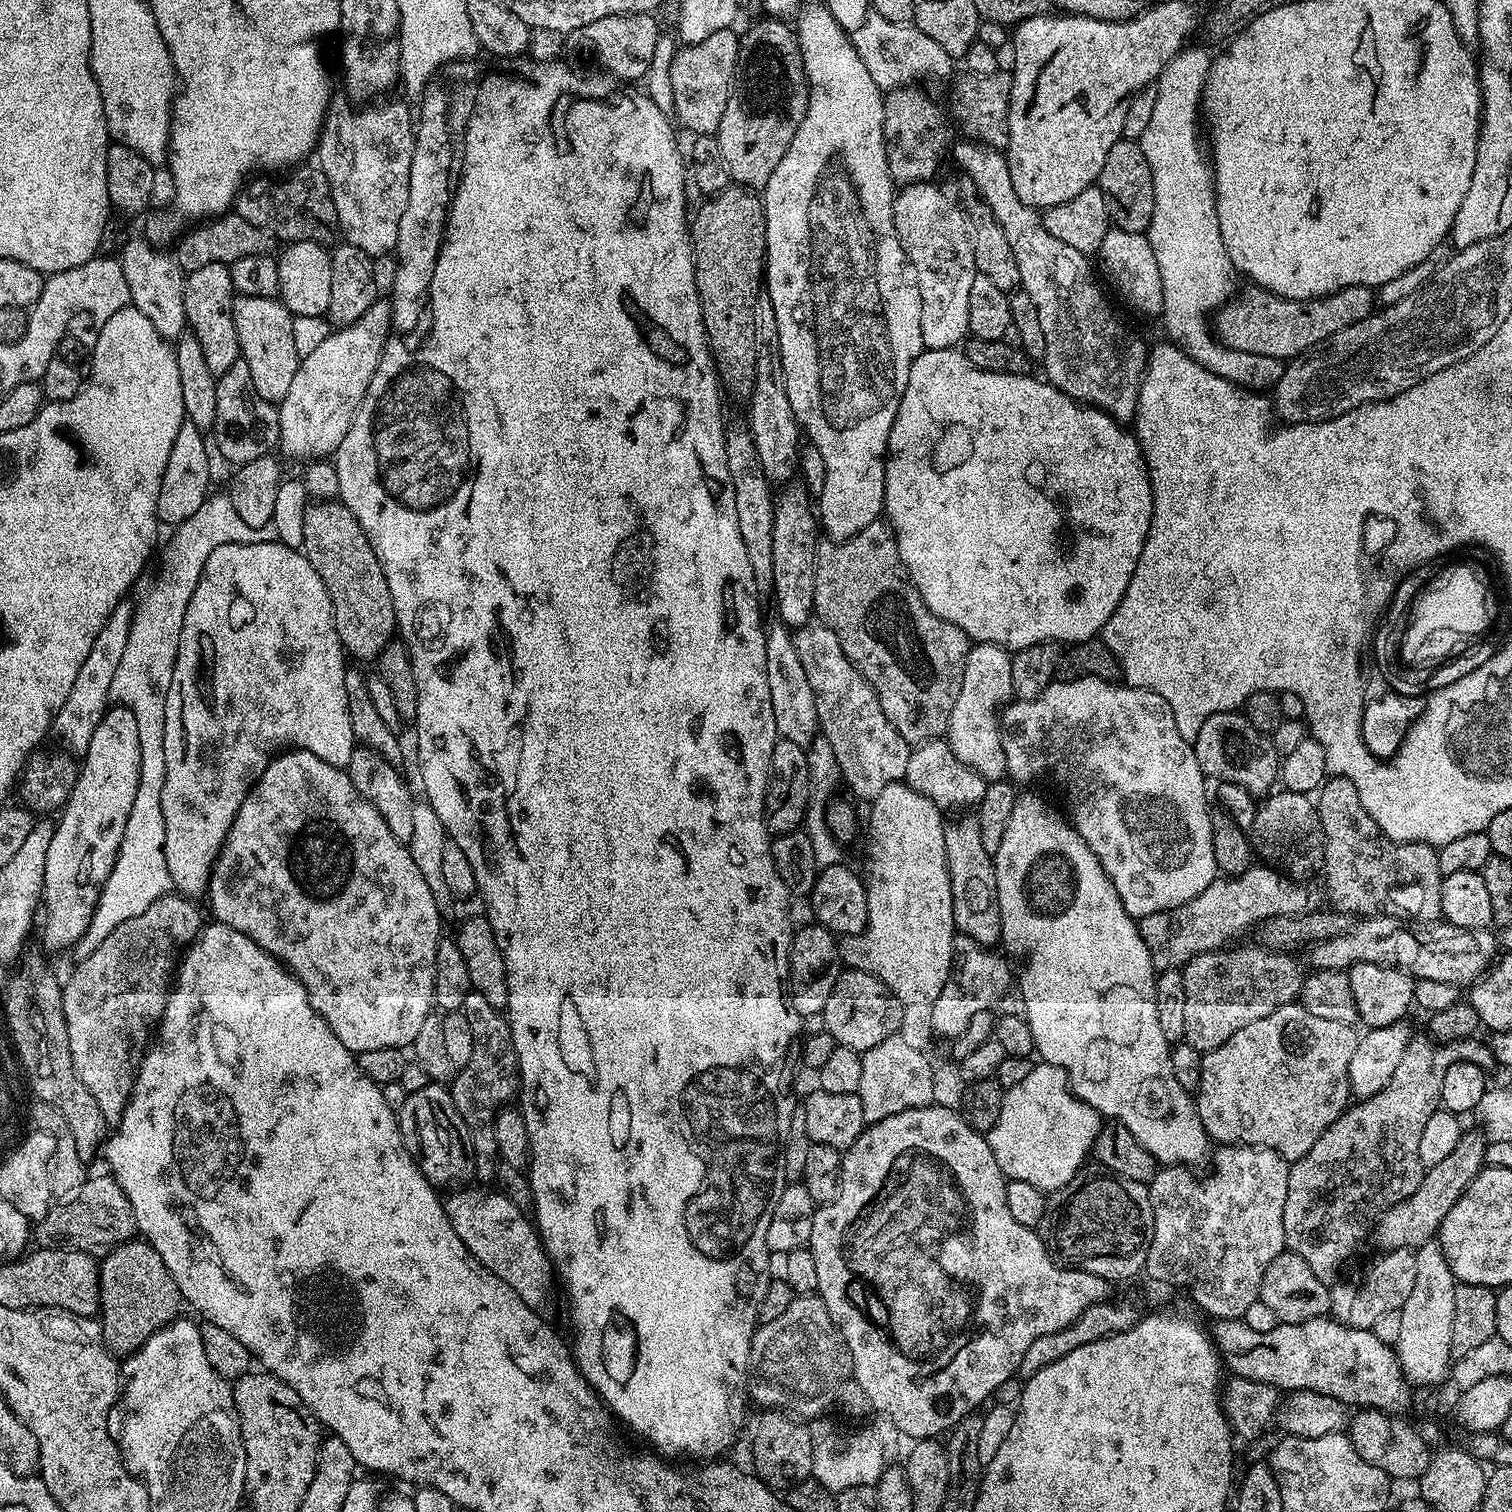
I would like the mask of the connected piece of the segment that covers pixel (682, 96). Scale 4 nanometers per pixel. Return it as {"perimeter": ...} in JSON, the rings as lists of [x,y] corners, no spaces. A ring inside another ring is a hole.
{"perimeter":[[[732,28],[718,30],[706,42],[691,46],[680,46],[670,66],[670,90],[674,94],[672,112],[674,120],[681,129],[692,132],[693,137],[715,136],[726,111],[726,102],[731,94],[732,80],[735,78],[737,64],[742,60],[740,48],[742,40],[735,36]]]}

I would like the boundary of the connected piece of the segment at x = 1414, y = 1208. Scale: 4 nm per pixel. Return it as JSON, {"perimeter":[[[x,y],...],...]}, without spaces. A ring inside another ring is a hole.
{"perimeter":[[[1468,1131],[1461,1138],[1449,1157],[1442,1159],[1434,1167],[1421,1175],[1419,1188],[1400,1203],[1396,1203],[1380,1216],[1373,1231],[1373,1239],[1381,1251],[1400,1249],[1403,1251],[1421,1249],[1425,1243],[1433,1241],[1439,1233],[1441,1220],[1450,1212],[1466,1186],[1473,1181],[1485,1165],[1486,1140],[1483,1135]]]}

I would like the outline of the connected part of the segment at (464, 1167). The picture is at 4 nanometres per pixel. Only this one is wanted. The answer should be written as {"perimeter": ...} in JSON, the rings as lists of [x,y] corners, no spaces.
{"perimeter":[[[429,1082],[424,1089],[408,1094],[398,1119],[400,1137],[404,1139],[406,1150],[432,1185],[440,1190],[451,1189],[467,1185],[467,1180],[473,1179],[478,1157],[472,1150],[472,1136],[462,1114],[458,1114],[458,1106],[454,1106],[451,1091],[445,1085]]]}

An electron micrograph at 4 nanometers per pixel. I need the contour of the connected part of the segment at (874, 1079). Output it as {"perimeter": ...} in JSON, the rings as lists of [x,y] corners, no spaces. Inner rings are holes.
{"perimeter":[[[897,1034],[878,1042],[862,1054],[862,1082],[859,1098],[865,1121],[890,1118],[890,1114],[902,1114],[902,1110],[925,1108],[937,1103],[936,1084],[932,1081],[932,1064],[911,1044]]]}

